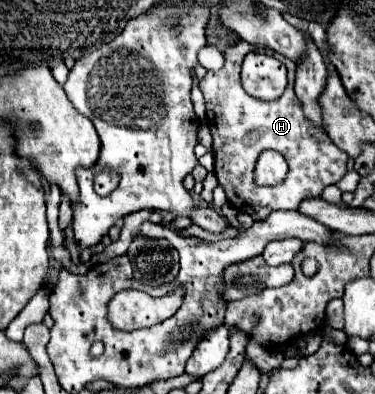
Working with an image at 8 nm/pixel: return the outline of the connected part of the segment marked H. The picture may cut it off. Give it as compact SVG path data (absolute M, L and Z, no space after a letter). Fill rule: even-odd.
M238 41L224 51L224 67L218 71L208 71L200 81L200 89L206 99L206 119L214 139L214 173L218 183L226 191L226 199L238 211L248 213L254 221L266 219L272 211L290 211L308 199L320 195L328 185L334 185L346 173L348 155L338 149L332 139L318 127L314 127L304 115L300 101L294 95L294 73L296 65L290 59L276 55L288 67L288 87L284 95L276 101L256 101L240 85L240 65L246 53L250 53L250 43ZM264 149L274 149L282 153L288 161L288 177L274 187L258 187L252 179L252 169L258 155Z

